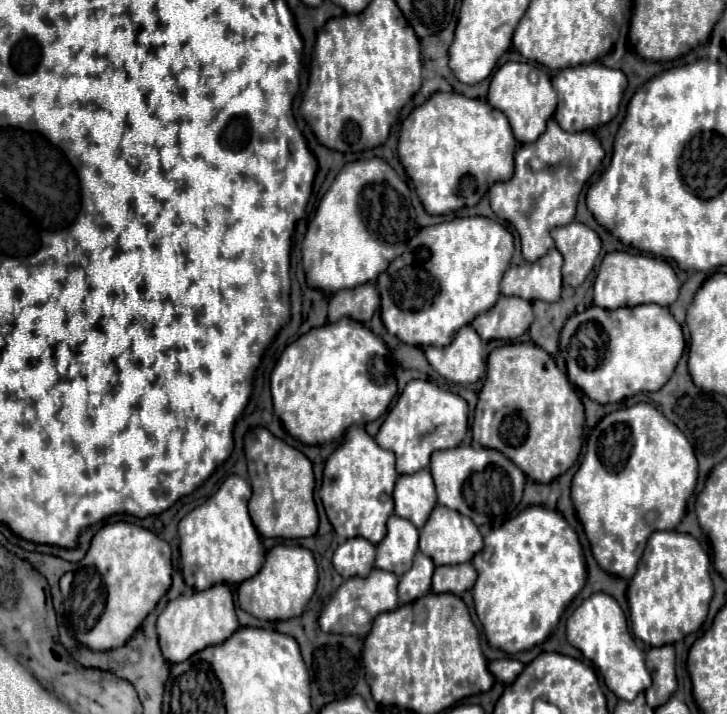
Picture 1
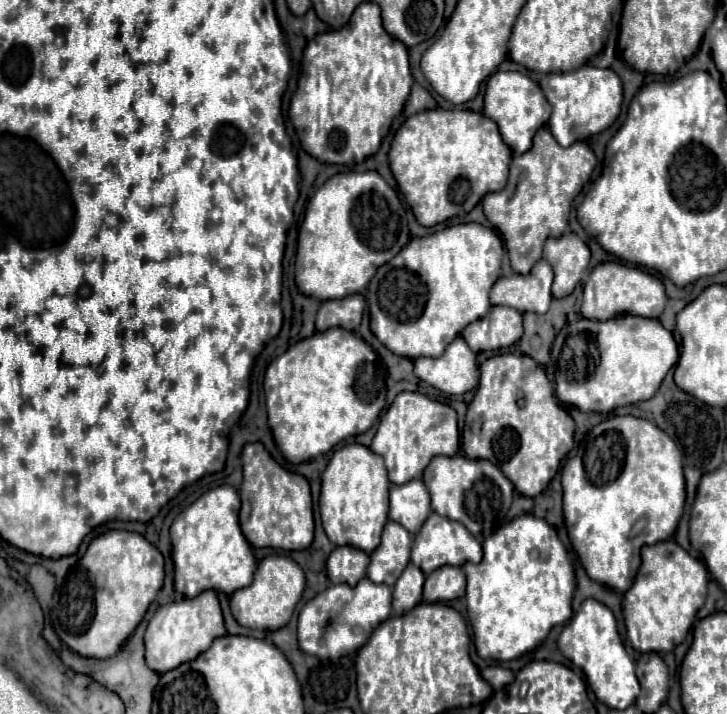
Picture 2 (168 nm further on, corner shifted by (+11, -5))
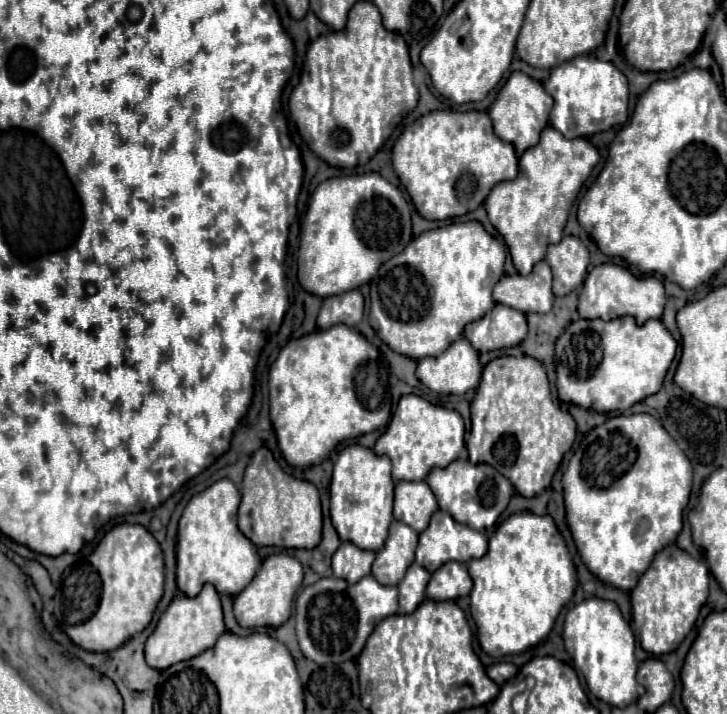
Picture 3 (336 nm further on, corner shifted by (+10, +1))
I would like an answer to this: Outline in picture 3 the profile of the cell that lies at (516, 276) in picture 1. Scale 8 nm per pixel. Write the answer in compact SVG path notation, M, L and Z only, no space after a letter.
M546 261L534 265L530 275L504 275L494 291L494 301L522 313L548 313L554 303L552 271Z

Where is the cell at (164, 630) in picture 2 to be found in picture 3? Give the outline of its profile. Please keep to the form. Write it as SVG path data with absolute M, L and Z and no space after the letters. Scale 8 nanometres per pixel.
M204 585L200 595L190 599L186 595L174 597L168 609L162 613L154 633L146 641L146 663L154 669L168 669L178 661L186 661L204 653L206 649L214 647L214 641L224 633L224 619L222 619L222 605L216 589L212 585Z

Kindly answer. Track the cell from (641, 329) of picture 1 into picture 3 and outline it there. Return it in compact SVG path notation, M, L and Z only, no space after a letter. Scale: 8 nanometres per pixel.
M632 317L612 321L578 319L556 341L558 397L598 413L626 411L634 403L658 393L676 349L676 339L660 319L650 319L642 327Z

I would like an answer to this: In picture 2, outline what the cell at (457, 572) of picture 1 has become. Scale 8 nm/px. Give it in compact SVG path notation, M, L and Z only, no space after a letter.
M439 567L425 579L423 599L427 603L451 601L465 595L465 575L461 567Z

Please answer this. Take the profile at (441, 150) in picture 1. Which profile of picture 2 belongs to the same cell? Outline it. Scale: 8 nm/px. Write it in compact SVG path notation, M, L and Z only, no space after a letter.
M427 109L411 115L397 129L389 151L399 191L425 227L467 215L483 195L501 191L509 177L509 163L511 149L503 143L497 123L467 109Z

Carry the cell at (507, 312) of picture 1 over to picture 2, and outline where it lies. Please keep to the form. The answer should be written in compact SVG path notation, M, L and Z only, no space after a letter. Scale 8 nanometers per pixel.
M505 305L491 307L483 319L469 323L461 331L461 337L469 343L469 347L475 353L509 347L517 343L521 335L523 335L523 315L517 309Z

